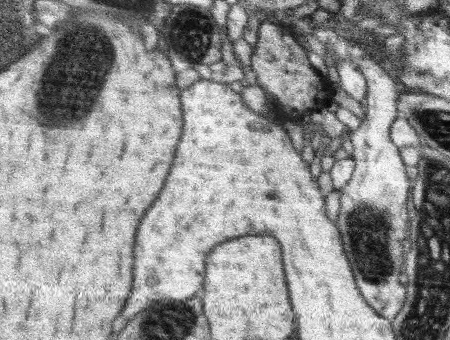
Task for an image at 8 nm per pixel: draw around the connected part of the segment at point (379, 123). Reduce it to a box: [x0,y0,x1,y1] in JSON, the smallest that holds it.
[312,23,412,320]

